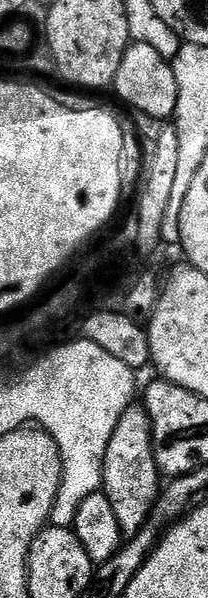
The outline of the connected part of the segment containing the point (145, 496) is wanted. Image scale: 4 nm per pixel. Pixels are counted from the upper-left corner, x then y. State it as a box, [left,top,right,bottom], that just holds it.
[102,406,162,534]

